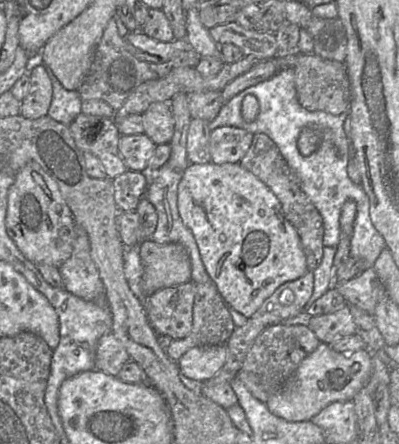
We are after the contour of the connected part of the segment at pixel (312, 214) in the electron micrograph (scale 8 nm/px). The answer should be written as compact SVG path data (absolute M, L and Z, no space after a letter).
M264 133L253 134L252 143L239 164L266 184L279 199L285 217L299 234L301 246L306 256L308 271L313 272L319 266L323 256L323 219L302 190L295 174L288 166L277 145Z

